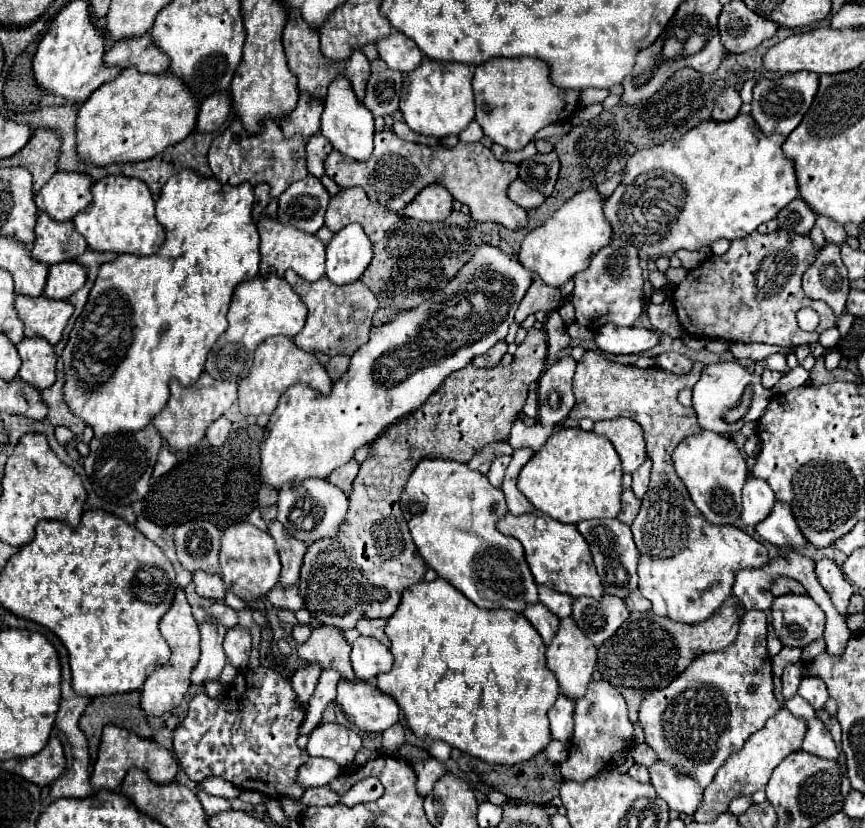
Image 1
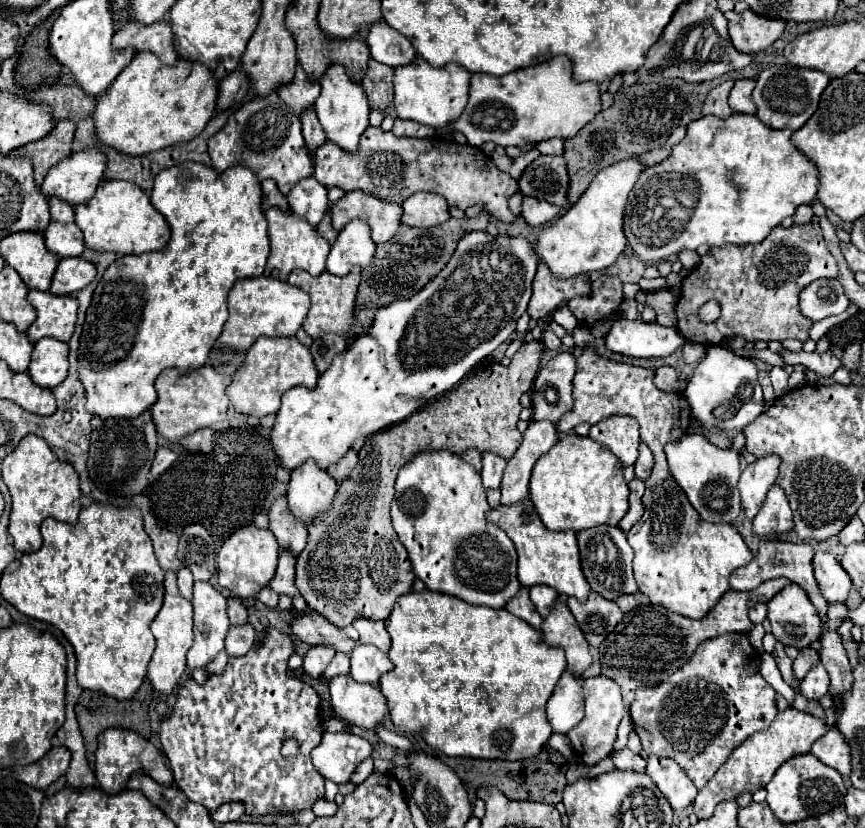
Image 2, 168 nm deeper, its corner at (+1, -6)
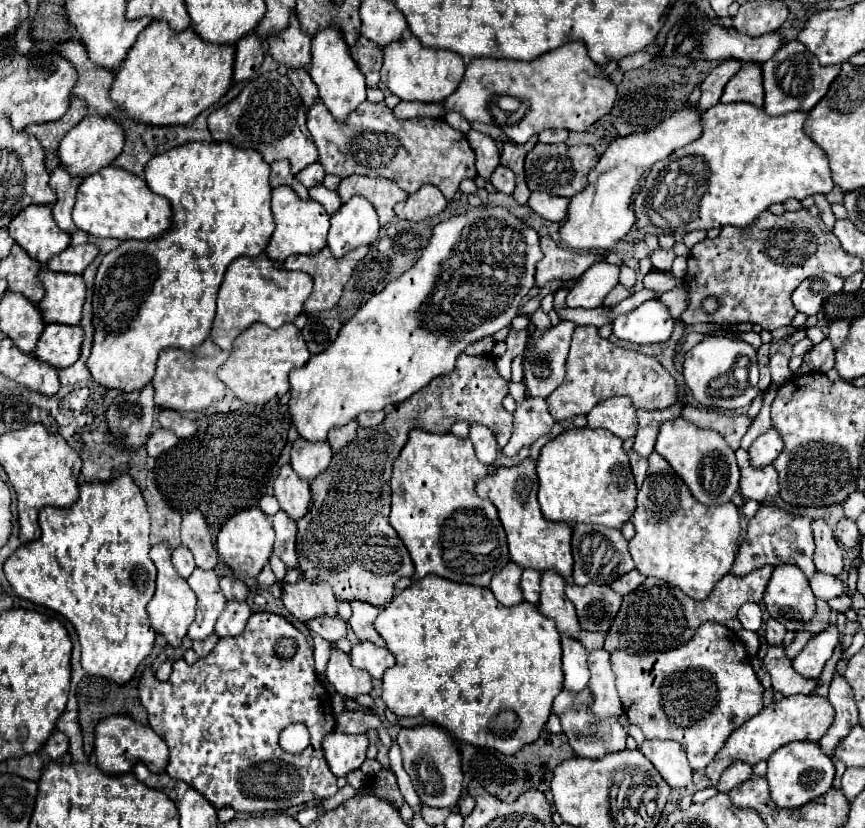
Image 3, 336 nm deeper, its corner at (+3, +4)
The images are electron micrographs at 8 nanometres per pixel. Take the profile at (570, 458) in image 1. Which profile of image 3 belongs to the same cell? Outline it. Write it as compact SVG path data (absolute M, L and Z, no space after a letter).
M568 428L550 442L546 442L536 460L536 474L540 482L538 502L542 506L542 514L546 520L560 520L568 524L590 522L620 528L626 520L630 520L636 508L636 484L630 472L628 454L622 450L622 440L602 428Z

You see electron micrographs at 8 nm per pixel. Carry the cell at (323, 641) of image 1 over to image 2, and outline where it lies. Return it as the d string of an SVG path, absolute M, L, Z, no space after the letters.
M310 610L304 614L294 614L290 626L296 638L306 642L308 646L332 644L338 652L350 652L356 646L356 642L348 638L342 628L330 624L324 616L318 616L316 612Z

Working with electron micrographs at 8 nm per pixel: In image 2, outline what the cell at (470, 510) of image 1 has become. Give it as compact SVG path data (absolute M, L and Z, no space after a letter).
M422 450L398 472L396 496L392 500L392 526L408 550L416 578L420 578L428 590L498 610L504 608L520 588L516 576L518 558L512 540L496 524L486 520L488 510L490 506L486 502L486 490L482 488L480 474L464 462L460 454L448 450Z

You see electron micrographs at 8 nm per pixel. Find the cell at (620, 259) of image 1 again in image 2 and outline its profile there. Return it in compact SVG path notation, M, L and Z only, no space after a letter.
M600 276L592 282L592 292L588 296L576 296L568 302L568 308L578 318L578 324L592 326L616 312L622 300L622 280L618 276Z

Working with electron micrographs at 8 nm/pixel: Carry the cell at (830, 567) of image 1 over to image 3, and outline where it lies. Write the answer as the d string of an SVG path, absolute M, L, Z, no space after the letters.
M814 520L812 530L814 530L814 542L816 542L814 564L818 572L838 578L844 572L844 560L832 528L824 520Z

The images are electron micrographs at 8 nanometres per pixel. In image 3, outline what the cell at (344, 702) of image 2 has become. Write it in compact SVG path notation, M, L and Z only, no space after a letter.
M332 648L332 654L326 666L326 678L344 700L354 700L356 696L370 694L374 690L372 676L366 670L356 670L350 664L348 654L336 648Z

